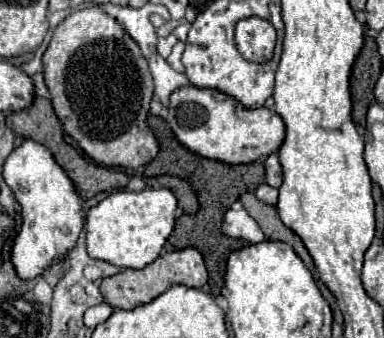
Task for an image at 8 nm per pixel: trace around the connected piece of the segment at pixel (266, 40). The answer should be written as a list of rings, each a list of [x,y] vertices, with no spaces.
[[[251,16],[239,20],[234,31],[241,56],[249,62],[269,62],[275,50],[275,28],[269,20]]]

